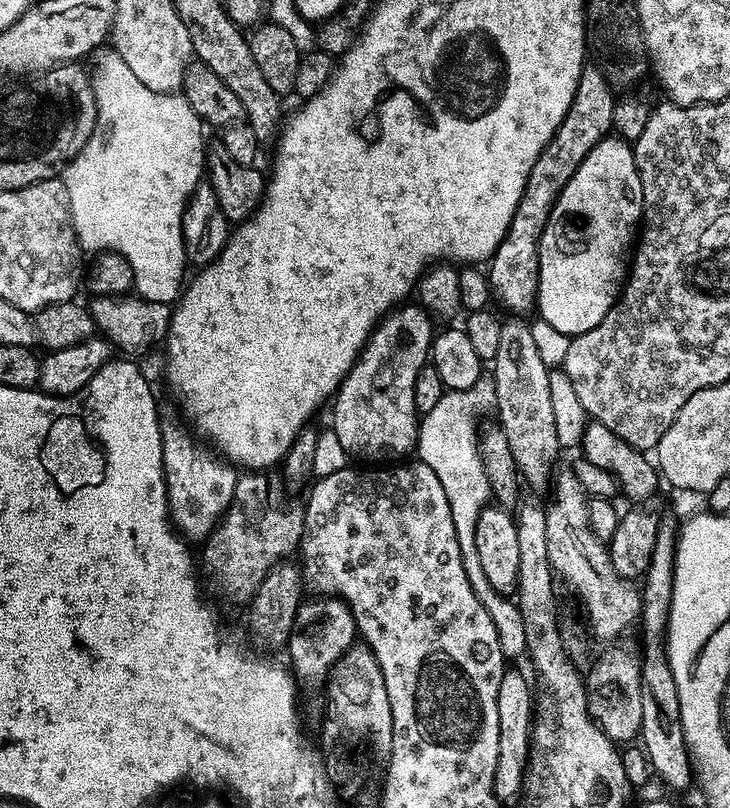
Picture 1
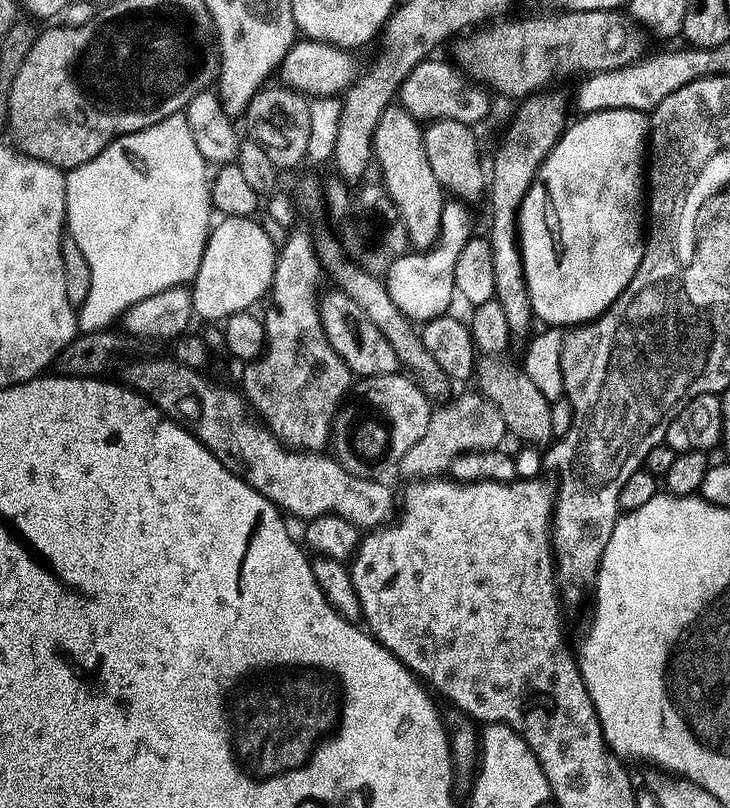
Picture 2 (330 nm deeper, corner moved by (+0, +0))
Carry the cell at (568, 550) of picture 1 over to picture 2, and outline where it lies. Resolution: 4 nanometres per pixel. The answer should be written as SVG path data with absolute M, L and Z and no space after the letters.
M504 358L477 359L474 364L475 387L479 395L485 396L498 410L498 414L502 414L502 422L511 435L513 432L520 442L527 442L532 446L547 445L553 439L550 430L552 401L546 398L546 394L538 391L538 386L534 386L530 378L526 378L523 367L516 365L515 368L506 361Z

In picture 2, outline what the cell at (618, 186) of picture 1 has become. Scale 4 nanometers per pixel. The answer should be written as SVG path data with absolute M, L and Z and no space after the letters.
M602 110L590 112L573 119L560 135L559 142L550 150L550 154L537 170L534 182L520 203L520 219L518 231L520 234L520 253L524 263L524 277L530 294L532 315L544 326L579 326L589 320L597 320L622 294L624 287L634 278L638 266L642 262L644 241L646 239L646 149L650 135L650 120L645 113L638 110Z

